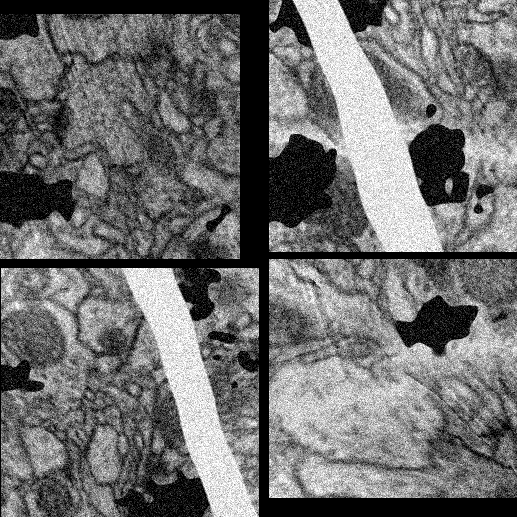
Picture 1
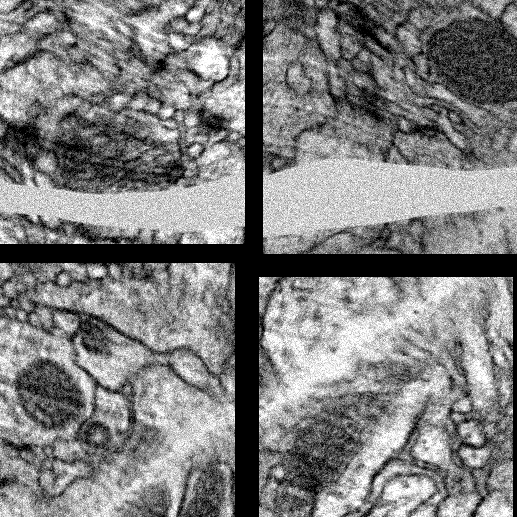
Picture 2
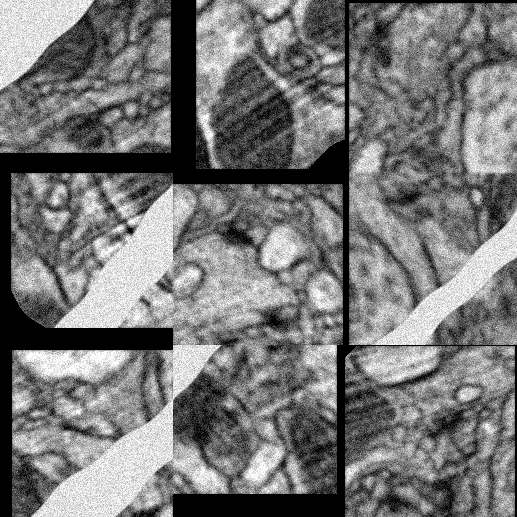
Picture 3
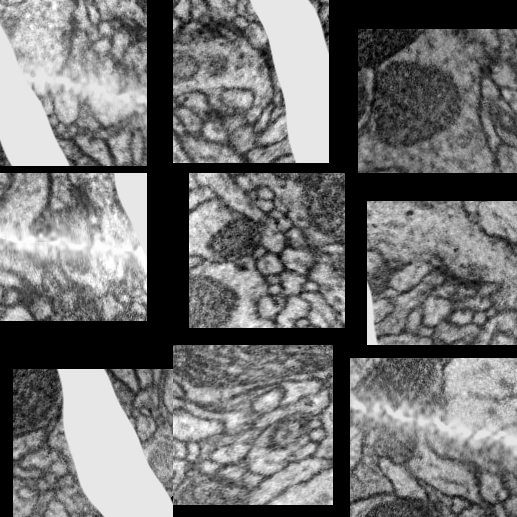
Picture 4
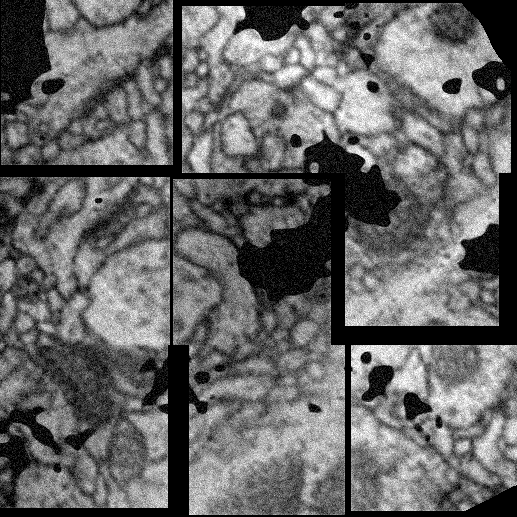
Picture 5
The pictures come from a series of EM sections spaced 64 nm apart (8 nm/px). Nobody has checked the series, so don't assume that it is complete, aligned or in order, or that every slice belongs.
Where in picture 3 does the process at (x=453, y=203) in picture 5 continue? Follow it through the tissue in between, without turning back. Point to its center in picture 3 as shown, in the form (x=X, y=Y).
(x=89, y=453)

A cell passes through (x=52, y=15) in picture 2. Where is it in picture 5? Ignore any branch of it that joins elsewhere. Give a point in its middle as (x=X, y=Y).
(x=483, y=171)

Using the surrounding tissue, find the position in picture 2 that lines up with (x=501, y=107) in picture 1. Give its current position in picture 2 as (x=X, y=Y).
(x=289, y=439)

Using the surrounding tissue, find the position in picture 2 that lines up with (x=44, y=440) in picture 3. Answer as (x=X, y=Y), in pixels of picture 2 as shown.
(x=53, y=73)

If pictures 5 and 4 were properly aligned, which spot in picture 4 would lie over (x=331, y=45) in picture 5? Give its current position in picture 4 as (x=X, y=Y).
(x=123, y=59)

